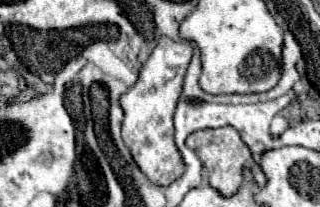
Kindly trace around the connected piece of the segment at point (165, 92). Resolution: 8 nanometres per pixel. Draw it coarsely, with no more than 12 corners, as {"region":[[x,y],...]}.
{"region":[[161,37],[121,95],[123,141],[155,185],[185,173],[173,113],[193,47]]}

